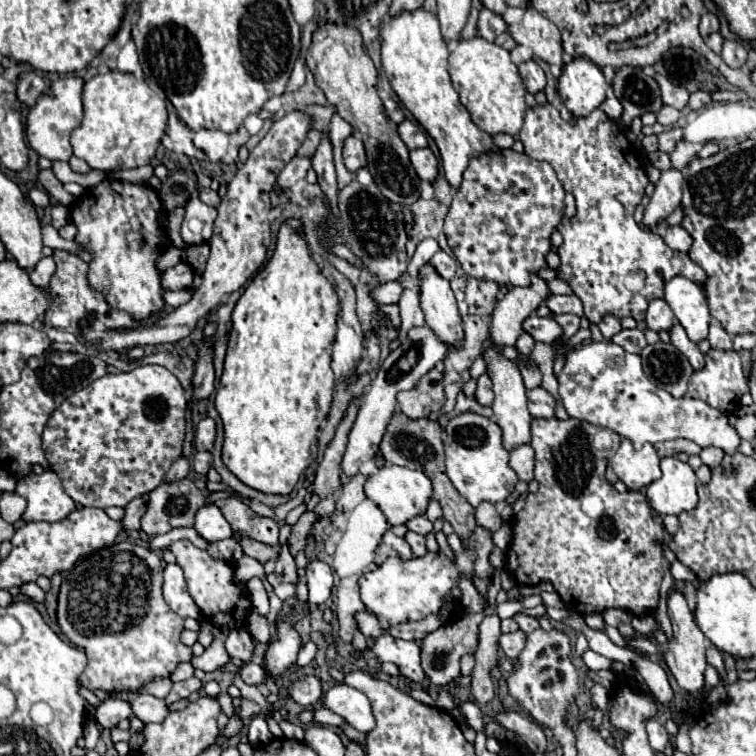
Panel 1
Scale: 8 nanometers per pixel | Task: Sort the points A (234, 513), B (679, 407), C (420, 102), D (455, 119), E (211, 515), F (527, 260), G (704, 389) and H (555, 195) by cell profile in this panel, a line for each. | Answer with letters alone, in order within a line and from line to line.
A
B
C D
E
F H
G

